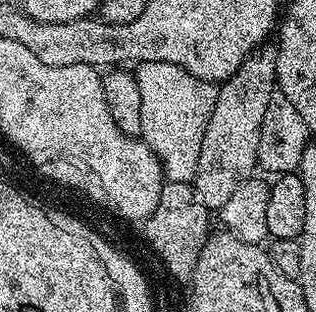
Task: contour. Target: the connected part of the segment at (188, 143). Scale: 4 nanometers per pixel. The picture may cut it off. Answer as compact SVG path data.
M145 62L134 70L137 83L141 87L141 127L142 140L155 152L155 157L163 164L163 176L167 181L194 182L197 171L197 155L201 151L201 139L205 139L205 127L209 115L213 115L213 103L219 90L213 82L195 78L189 71L165 62Z

